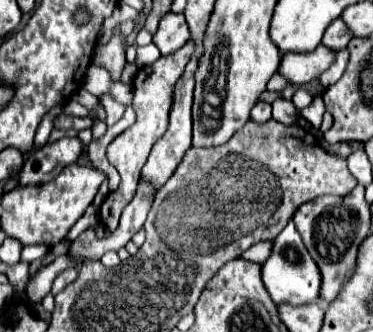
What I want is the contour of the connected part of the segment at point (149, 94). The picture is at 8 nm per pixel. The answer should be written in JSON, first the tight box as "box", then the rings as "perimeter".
{"box":[100,39,194,231],"perimeter":[[[192,39],[180,47],[176,53],[164,55],[160,59],[156,59],[154,63],[138,69],[134,81],[134,101],[132,107],[136,111],[136,123],[126,129],[124,133],[120,133],[110,145],[108,145],[108,161],[120,171],[122,181],[120,187],[112,193],[108,193],[108,197],[104,199],[102,207],[100,207],[100,221],[104,223],[106,229],[114,231],[118,225],[118,219],[122,215],[122,209],[132,201],[134,193],[136,193],[136,185],[140,179],[140,169],[144,167],[144,161],[148,159],[148,153],[152,149],[152,145],[164,135],[164,129],[168,129],[168,111],[172,105],[172,91],[174,91],[174,83],[180,79],[184,67],[188,65],[190,57],[192,57],[194,45]]]}

